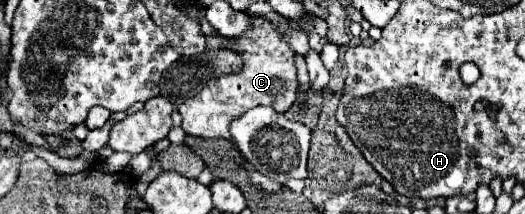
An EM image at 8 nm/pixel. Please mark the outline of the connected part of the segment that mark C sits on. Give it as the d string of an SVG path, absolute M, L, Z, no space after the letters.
M255 16L255 28L251 32L247 32L247 36L241 36L239 44L233 50L243 54L245 64L243 64L241 72L209 80L199 94L195 94L193 98L185 100L177 108L179 114L183 116L181 128L187 134L199 136L199 138L227 138L229 140L231 138L229 136L229 122L235 116L241 116L243 112L247 112L249 108L255 108L255 106L271 106L275 112L287 112L291 108L291 104L295 102L295 92L297 92L297 72L295 72L295 60L293 60L295 52L287 46L283 36L275 30L275 26L271 22L267 22L265 18Z

